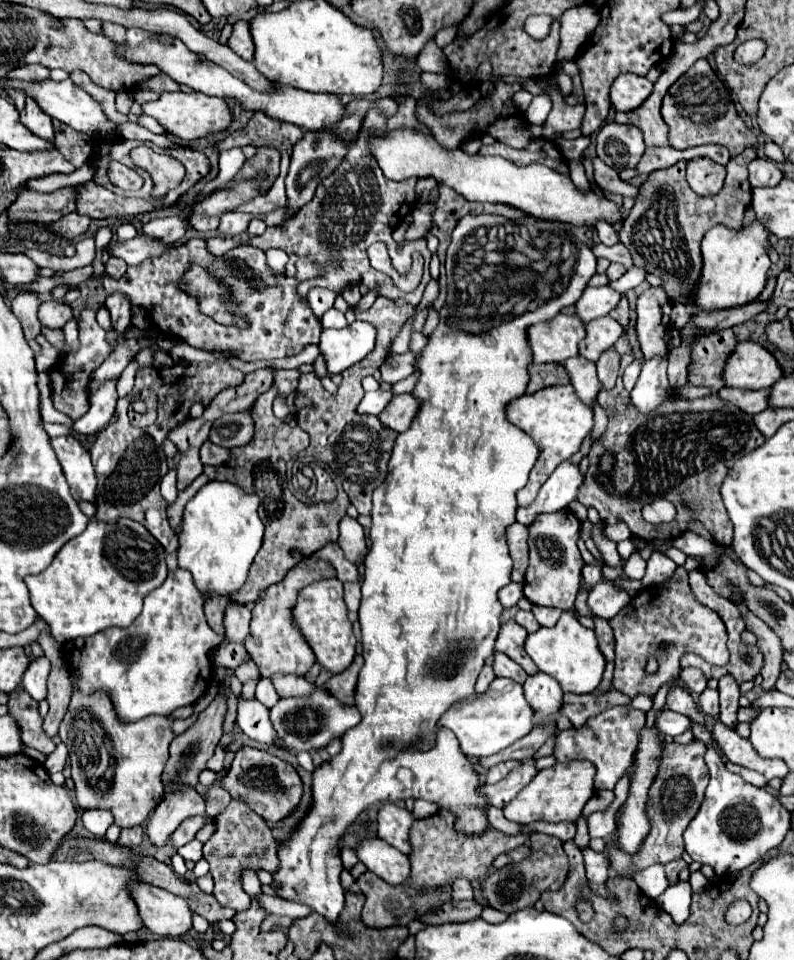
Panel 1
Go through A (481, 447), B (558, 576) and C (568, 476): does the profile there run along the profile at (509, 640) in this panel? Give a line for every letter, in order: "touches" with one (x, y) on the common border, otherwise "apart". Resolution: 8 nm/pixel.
A: touches (496, 637)
B: apart
C: apart

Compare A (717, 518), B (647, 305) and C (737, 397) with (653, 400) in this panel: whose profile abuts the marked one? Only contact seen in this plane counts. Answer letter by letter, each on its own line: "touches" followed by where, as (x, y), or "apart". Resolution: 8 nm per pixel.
A: touches (645, 413)
B: touches (656, 357)
C: apart

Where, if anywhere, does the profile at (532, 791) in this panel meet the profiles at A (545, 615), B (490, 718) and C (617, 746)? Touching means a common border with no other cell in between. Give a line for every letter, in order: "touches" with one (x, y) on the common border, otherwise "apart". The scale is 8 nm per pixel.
A: apart
B: apart
C: touches (586, 760)

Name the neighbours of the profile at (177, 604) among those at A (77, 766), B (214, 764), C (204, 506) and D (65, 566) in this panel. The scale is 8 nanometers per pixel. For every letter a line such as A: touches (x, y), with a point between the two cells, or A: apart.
A: touches (114, 709)
B: apart
C: touches (193, 581)
D: touches (134, 619)

